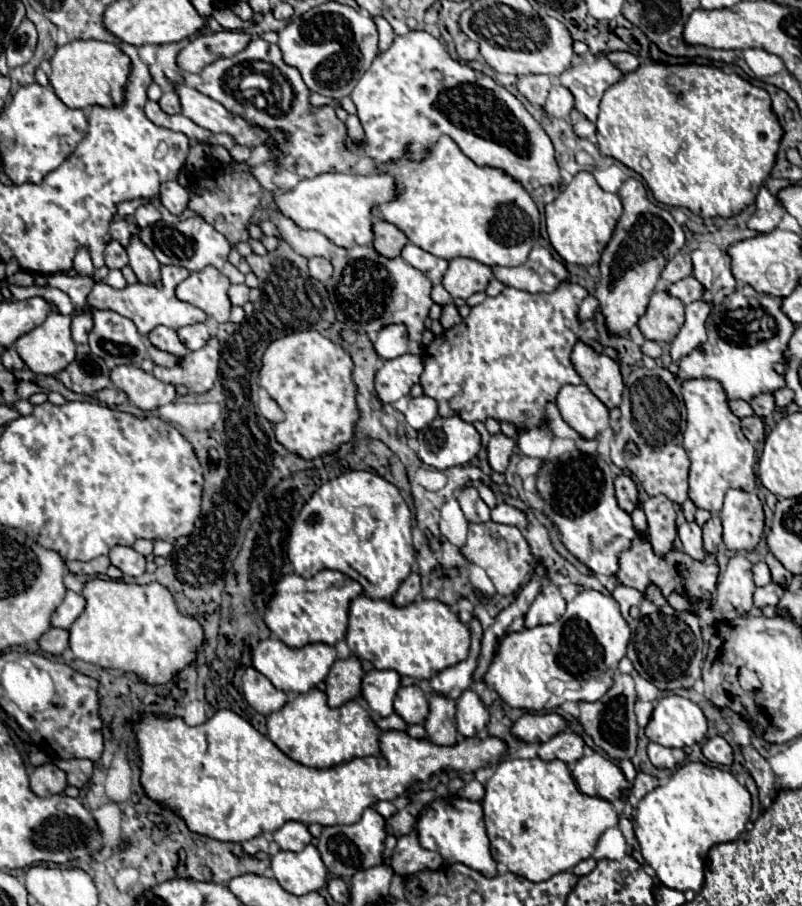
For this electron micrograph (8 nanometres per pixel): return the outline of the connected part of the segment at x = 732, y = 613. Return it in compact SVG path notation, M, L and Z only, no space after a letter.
M736 554L720 574L714 610L724 620L746 616L752 610L752 594L756 586L750 568L750 560L744 554Z

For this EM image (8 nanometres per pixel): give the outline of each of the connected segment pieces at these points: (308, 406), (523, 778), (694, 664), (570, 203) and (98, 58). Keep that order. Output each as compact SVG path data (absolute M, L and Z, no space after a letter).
M316 330L292 332L268 344L258 378L260 386L284 412L284 420L274 424L274 436L288 452L314 460L338 452L342 444L354 438L360 408L352 372L352 356Z
M540 758L504 760L484 788L486 794L482 800L482 808L484 808L484 822L490 838L492 858L496 862L506 864L510 872L520 874L532 882L542 882L552 874L568 872L580 860L590 858L594 854L598 836L604 830L614 828L618 824L618 814L614 806L610 802L604 802L602 798L580 794L568 766L560 760L550 760L550 762Z
M616 588L612 592L614 600L622 610L630 610L632 604L640 608L640 622L634 632L634 648L638 652L642 664L642 676L654 682L660 690L676 690L676 688L692 688L694 682L702 676L702 660L704 660L704 644L700 636L698 616L692 612L674 612L668 606L656 606L646 600L638 590L632 588Z
M578 172L574 180L560 190L558 198L546 206L550 244L570 264L598 264L604 248L614 234L614 228L618 226L622 210L622 202L616 194L602 190L590 172Z
M74 40L58 46L50 58L52 72L48 76L56 96L68 108L88 108L94 104L116 106L122 102L124 82L130 74L130 58L110 42L102 40Z

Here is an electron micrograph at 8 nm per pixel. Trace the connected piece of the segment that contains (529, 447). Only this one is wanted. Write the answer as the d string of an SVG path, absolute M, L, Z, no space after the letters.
M548 426L536 428L536 430L526 430L518 436L518 448L522 454L526 456L536 456L536 458L546 458L550 452L550 444L552 444L552 434L548 430Z

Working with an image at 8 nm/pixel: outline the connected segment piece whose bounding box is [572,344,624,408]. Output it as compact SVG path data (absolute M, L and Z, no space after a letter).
M576 344L572 352L572 362L584 378L586 386L594 392L594 396L598 396L608 408L620 404L624 384L618 362L604 354L596 354L590 346L584 344Z

